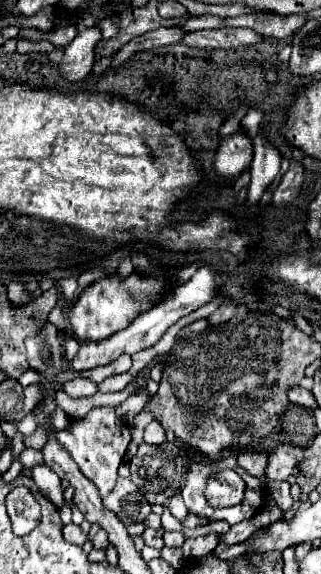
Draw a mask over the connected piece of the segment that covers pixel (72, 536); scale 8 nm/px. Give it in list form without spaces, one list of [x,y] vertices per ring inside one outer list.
[[[66,524],[66,526],[64,526],[64,540],[70,542],[70,544],[84,546],[84,542],[88,540],[88,536],[80,530],[80,526],[76,526],[76,524]]]

